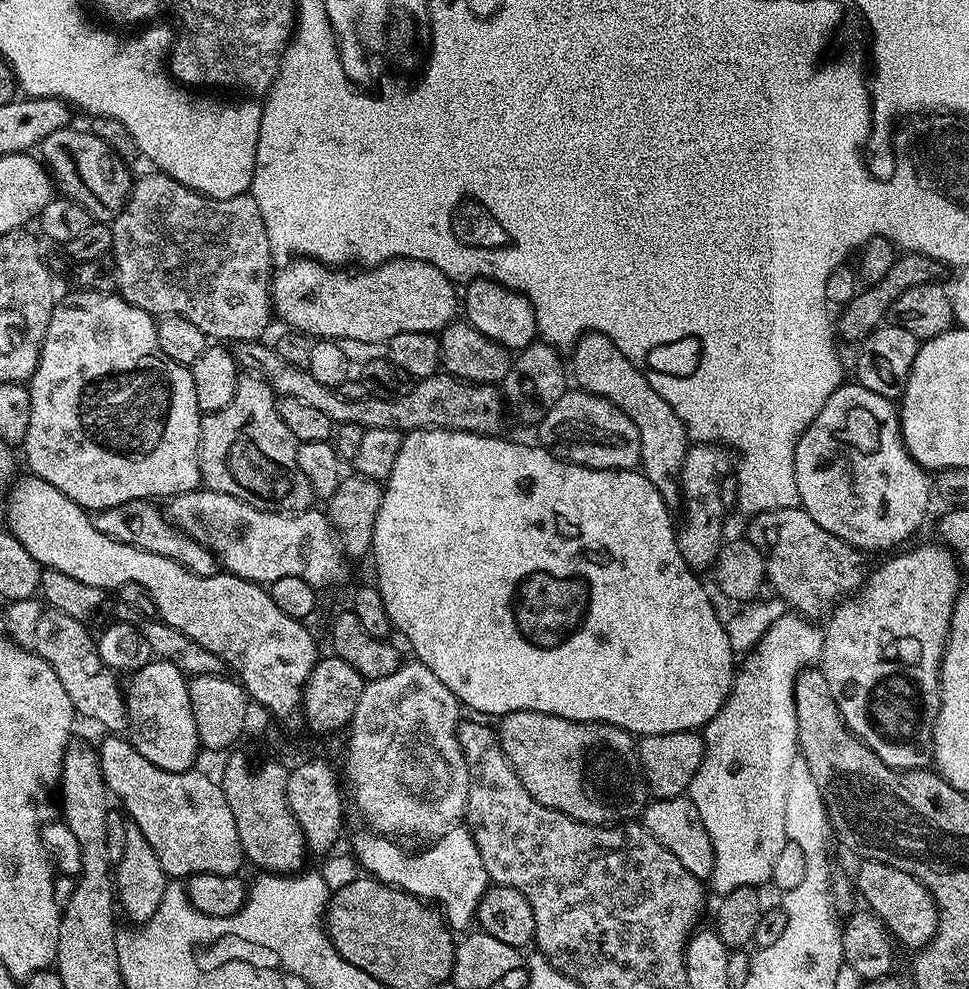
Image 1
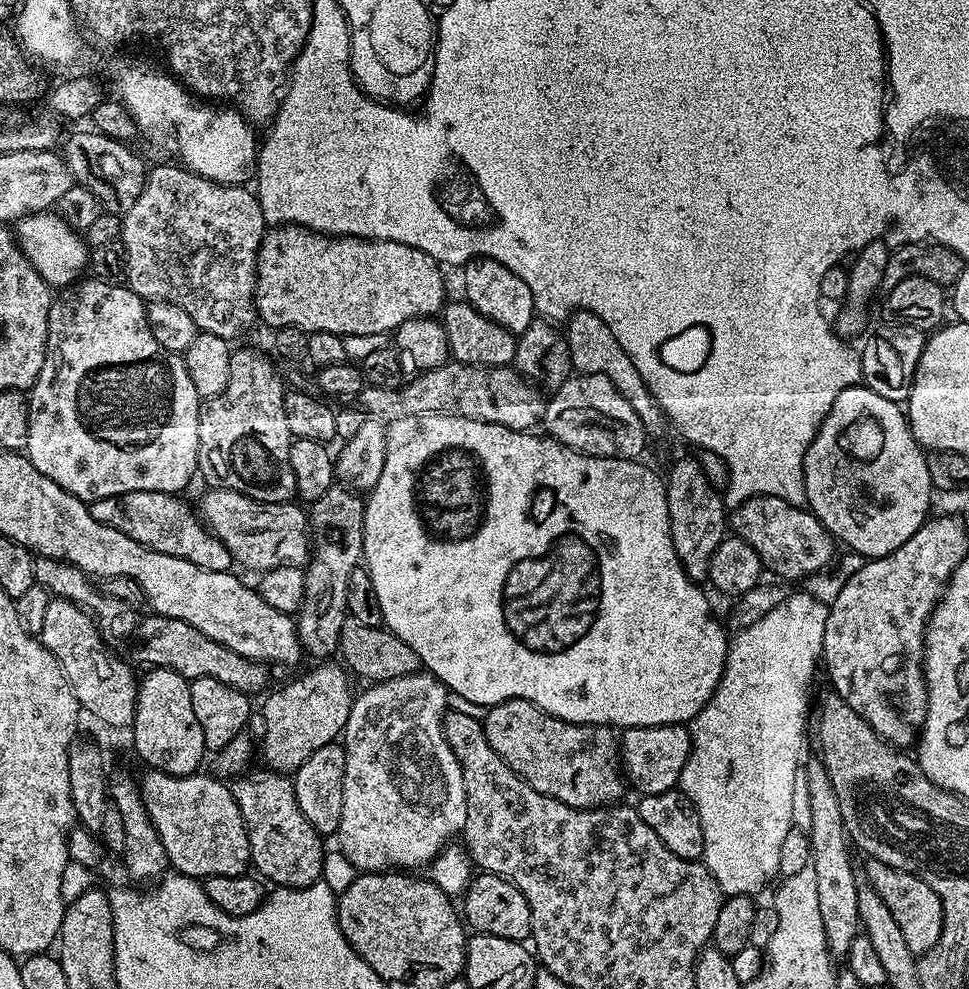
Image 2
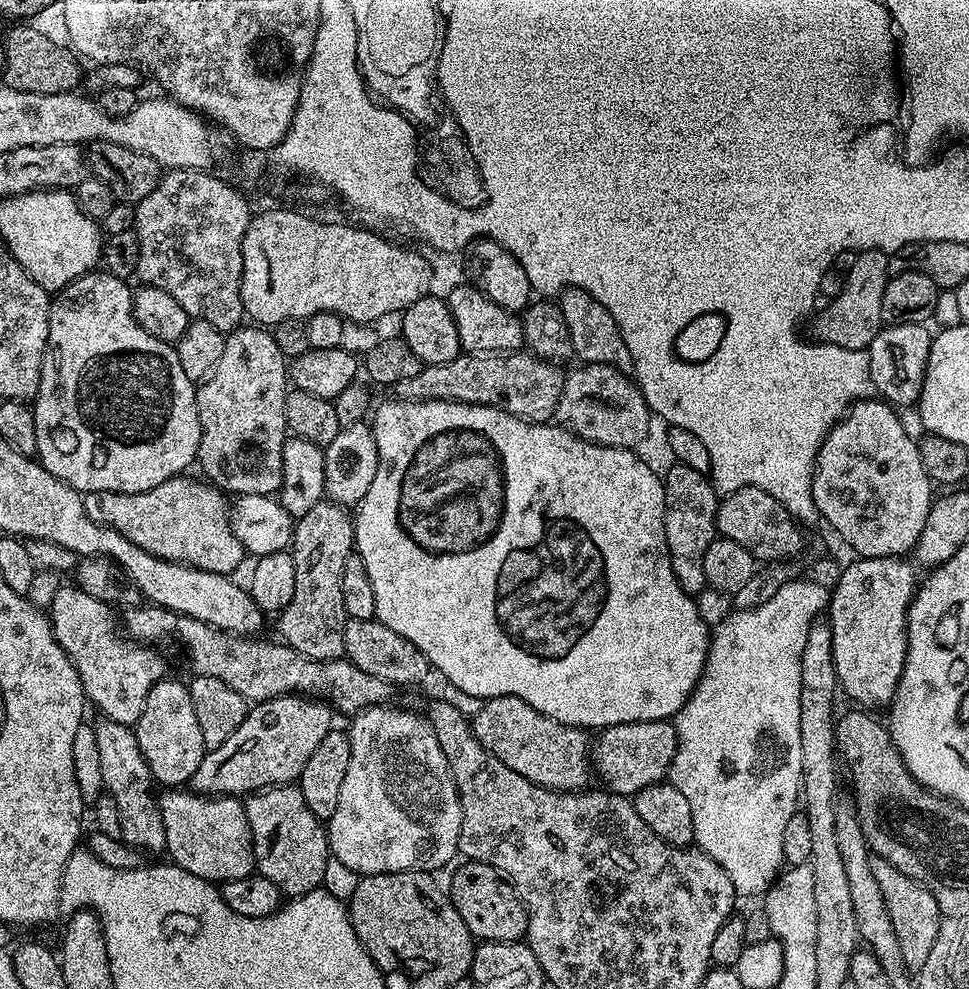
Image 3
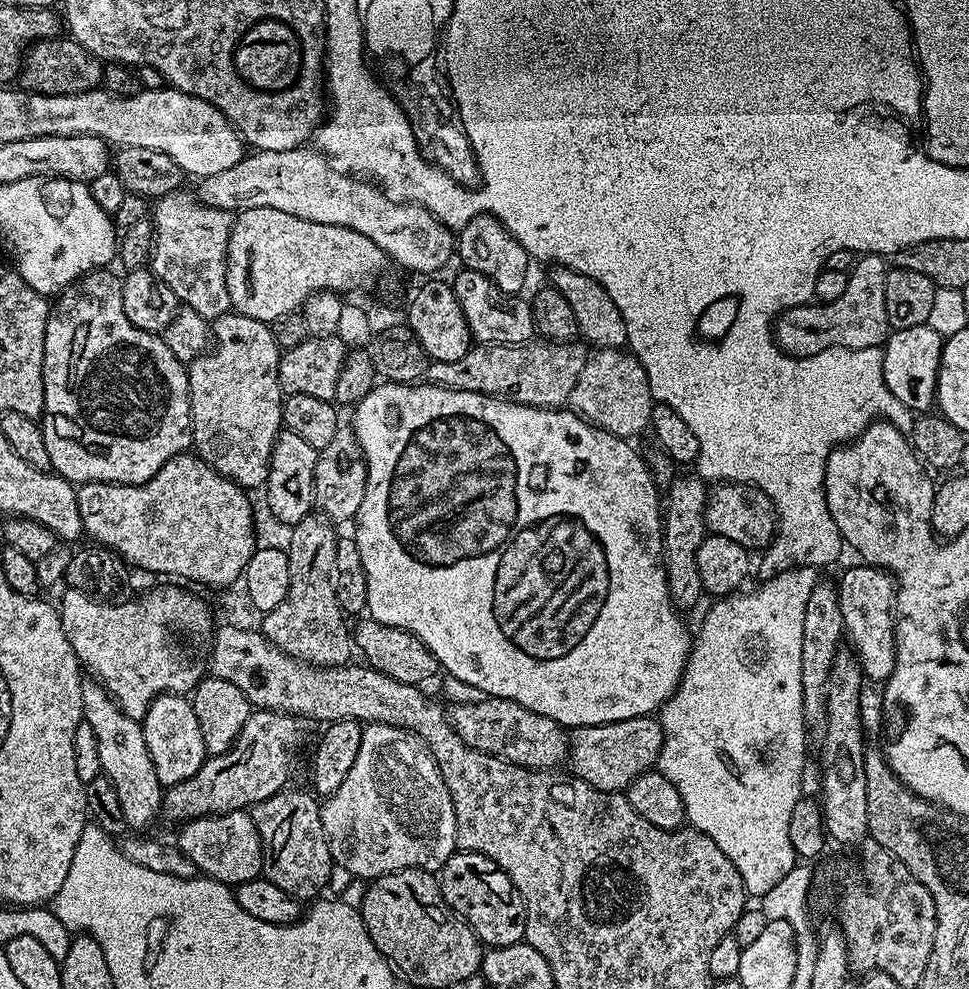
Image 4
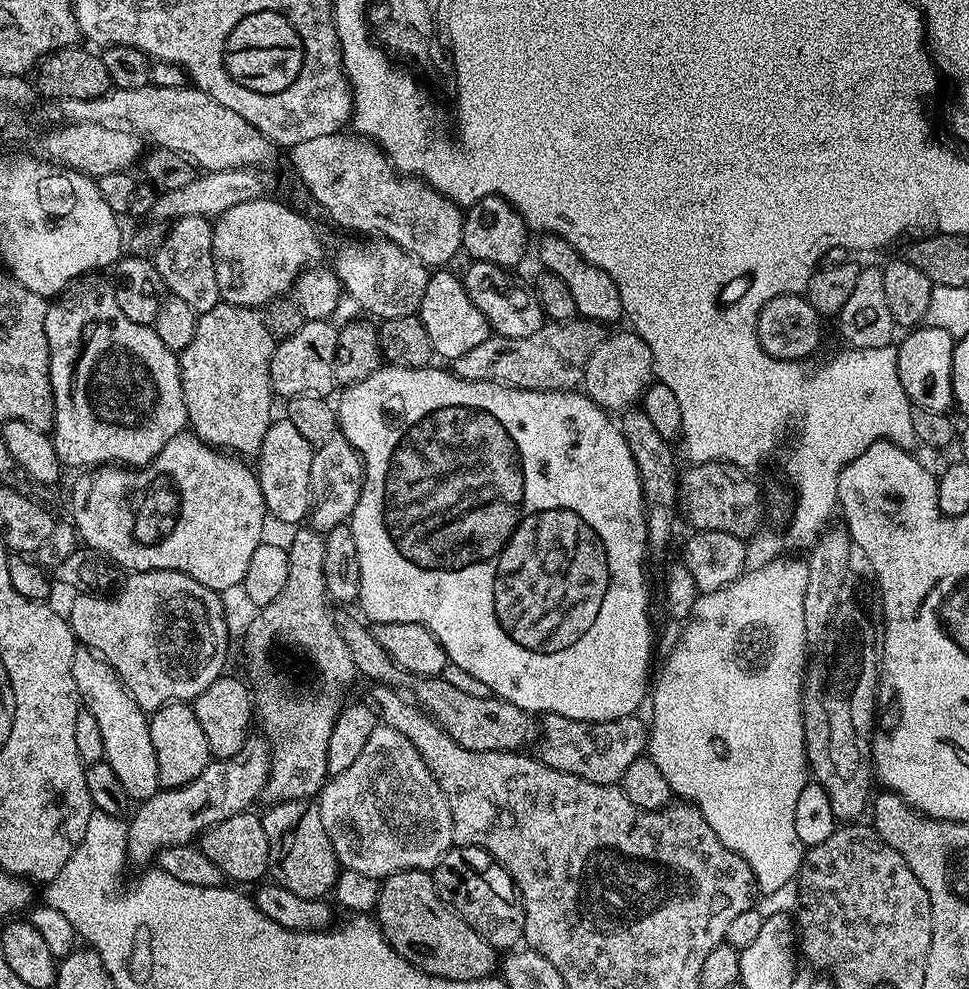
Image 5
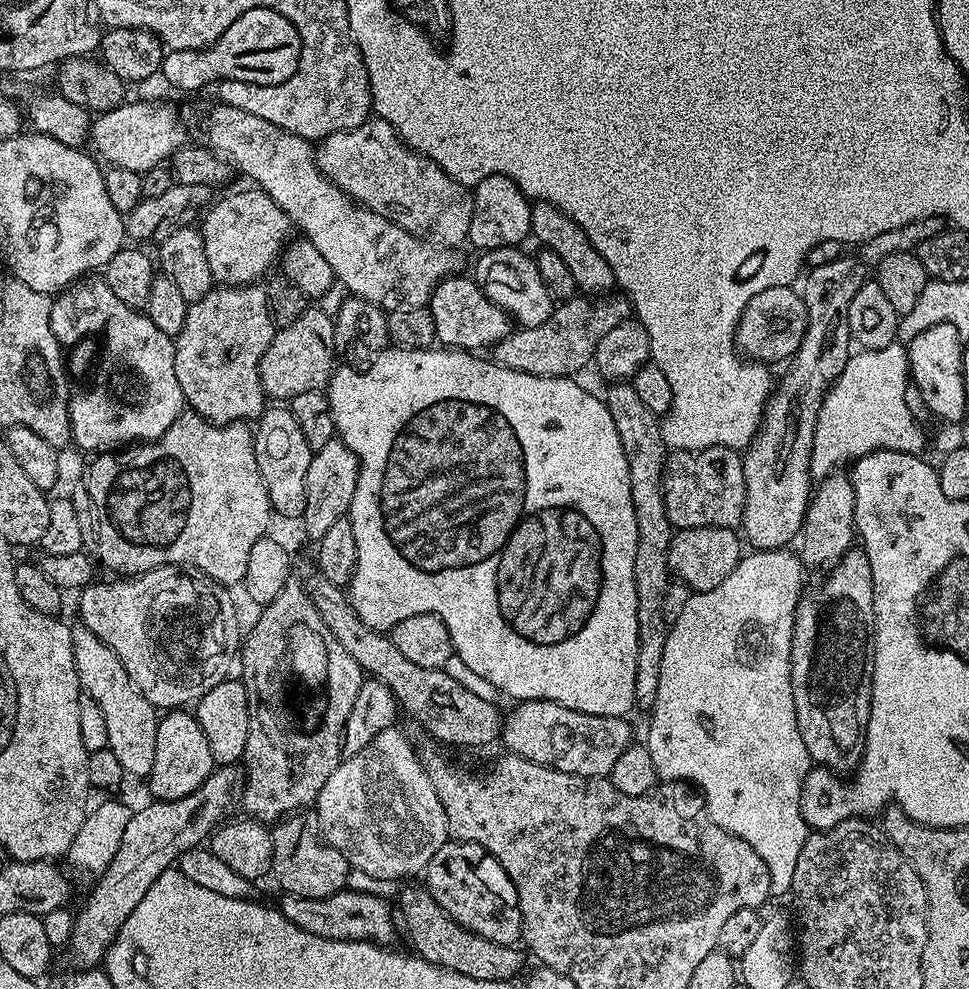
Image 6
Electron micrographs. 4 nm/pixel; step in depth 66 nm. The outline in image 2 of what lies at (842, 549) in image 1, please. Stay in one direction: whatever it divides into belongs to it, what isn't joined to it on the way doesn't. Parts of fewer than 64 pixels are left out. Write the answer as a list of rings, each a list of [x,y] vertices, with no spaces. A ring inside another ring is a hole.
[[[755,496],[735,505],[733,512],[730,516],[731,531],[754,546],[767,571],[769,568],[774,575],[781,576],[784,580],[800,580],[803,576],[812,576],[815,572],[822,571],[836,552],[834,537],[807,507],[773,496]]]

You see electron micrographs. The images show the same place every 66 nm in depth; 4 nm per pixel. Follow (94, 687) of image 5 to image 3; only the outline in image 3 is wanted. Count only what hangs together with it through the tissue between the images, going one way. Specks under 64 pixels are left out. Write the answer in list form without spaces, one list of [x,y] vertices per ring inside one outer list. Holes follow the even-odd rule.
[[[101,719],[95,725],[98,738],[98,755],[102,766],[104,792],[114,798],[118,814],[122,818],[120,840],[141,854],[161,852],[166,849],[166,830],[162,826],[160,801],[157,793],[152,793],[154,781],[152,771],[136,741],[136,733],[129,725],[113,720]]]

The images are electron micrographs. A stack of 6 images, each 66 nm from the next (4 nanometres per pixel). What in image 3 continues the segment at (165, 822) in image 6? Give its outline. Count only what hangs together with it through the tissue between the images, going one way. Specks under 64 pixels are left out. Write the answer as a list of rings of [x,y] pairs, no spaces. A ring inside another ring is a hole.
[[[289,694],[263,700],[261,704],[252,704],[242,726],[238,726],[238,730],[234,730],[234,734],[230,734],[230,738],[226,738],[222,746],[205,751],[202,766],[198,766],[198,770],[194,770],[192,775],[191,791],[209,798],[217,796],[247,798],[269,788],[295,785],[310,759],[310,754],[314,754],[316,747],[322,743],[322,738],[326,738],[326,734],[333,731],[332,716],[334,717],[334,709],[331,703],[303,694]]]

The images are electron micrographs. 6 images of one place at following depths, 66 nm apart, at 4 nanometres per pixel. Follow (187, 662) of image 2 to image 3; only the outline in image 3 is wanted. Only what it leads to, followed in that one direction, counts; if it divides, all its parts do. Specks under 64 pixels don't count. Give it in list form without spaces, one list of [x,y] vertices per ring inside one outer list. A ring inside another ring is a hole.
[[[132,606],[127,612],[127,635],[137,643],[159,646],[161,649],[177,644],[188,659],[192,676],[219,678],[226,682],[226,686],[230,686],[230,690],[238,690],[238,694],[252,704],[289,694],[303,694],[330,702],[337,713],[355,714],[393,699],[393,685],[387,684],[382,678],[374,678],[374,674],[366,674],[366,670],[358,670],[358,666],[354,666],[347,658],[310,660],[283,642],[275,644],[272,640],[256,640],[260,638],[219,632],[208,624],[189,616],[179,616],[177,612],[165,608]]]

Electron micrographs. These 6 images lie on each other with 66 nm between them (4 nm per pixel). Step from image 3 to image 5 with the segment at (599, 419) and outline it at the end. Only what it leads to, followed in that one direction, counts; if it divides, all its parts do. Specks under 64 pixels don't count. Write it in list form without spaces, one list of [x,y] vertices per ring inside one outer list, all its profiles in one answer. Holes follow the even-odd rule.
[[[625,330],[596,344],[594,354],[590,354],[590,362],[586,362],[582,391],[600,408],[612,414],[620,414],[631,409],[641,399],[653,380],[652,355],[646,342],[635,332]]]

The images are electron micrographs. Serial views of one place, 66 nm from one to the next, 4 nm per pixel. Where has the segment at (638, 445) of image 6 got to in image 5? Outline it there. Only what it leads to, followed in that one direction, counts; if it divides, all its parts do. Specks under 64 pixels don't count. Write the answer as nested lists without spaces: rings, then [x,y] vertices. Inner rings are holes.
[[[642,410],[627,411],[621,417],[620,425],[642,480],[643,502],[644,508],[647,510],[648,550],[653,557],[660,556],[667,550],[668,543],[672,540],[672,531],[676,528],[680,472],[676,470],[676,460],[671,450],[671,443],[660,436],[656,427],[651,424],[648,416]]]

